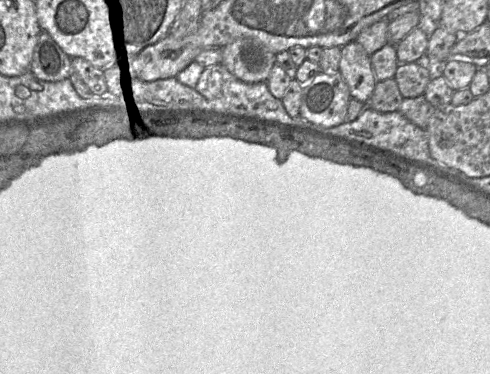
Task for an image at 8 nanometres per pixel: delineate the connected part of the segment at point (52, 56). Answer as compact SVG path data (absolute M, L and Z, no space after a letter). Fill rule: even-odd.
M41 30L29 70L36 78L56 82L69 78L72 73L68 56L46 31Z

